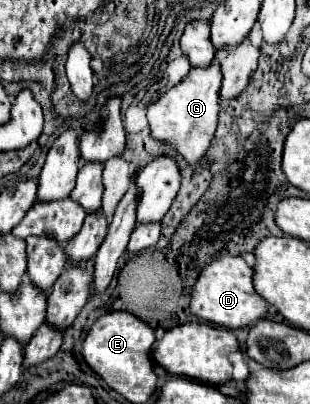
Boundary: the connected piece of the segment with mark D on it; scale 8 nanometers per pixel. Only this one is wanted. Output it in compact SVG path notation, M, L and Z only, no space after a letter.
M241 255L219 257L201 271L197 285L191 295L191 311L201 319L221 325L227 329L253 327L257 321L265 319L269 313L269 303L253 287L253 267L245 263Z

